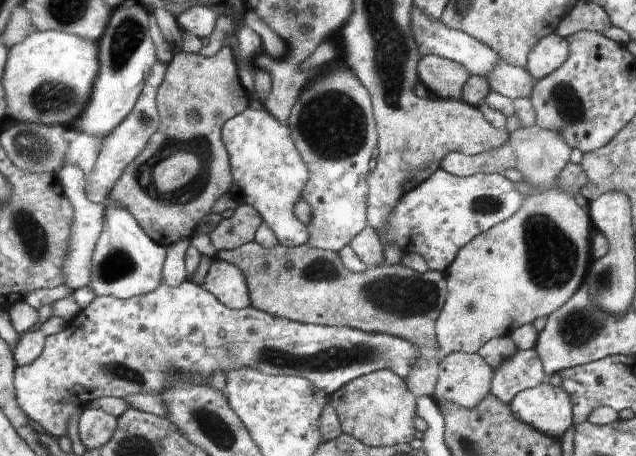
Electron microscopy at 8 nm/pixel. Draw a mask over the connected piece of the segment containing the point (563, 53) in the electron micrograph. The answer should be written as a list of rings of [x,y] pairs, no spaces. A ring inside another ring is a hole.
[[[551,33],[531,50],[526,69],[535,80],[541,80],[559,69],[569,56],[571,56],[571,48],[567,39],[557,33]]]

